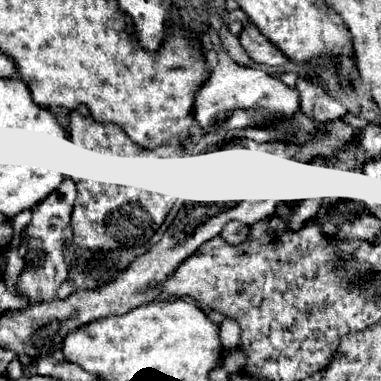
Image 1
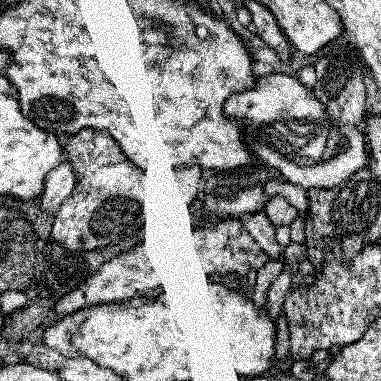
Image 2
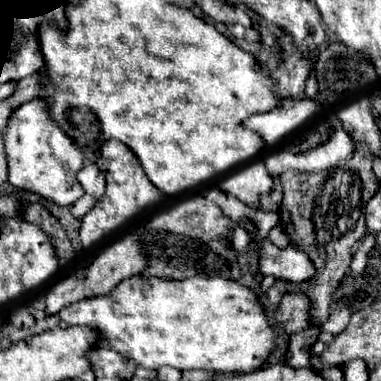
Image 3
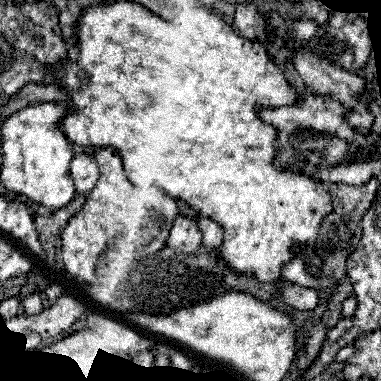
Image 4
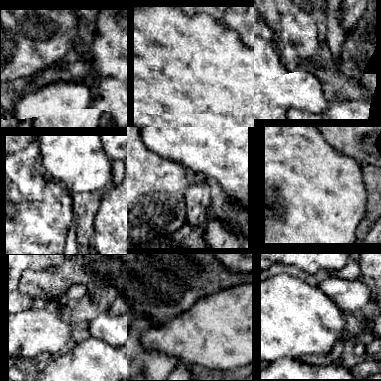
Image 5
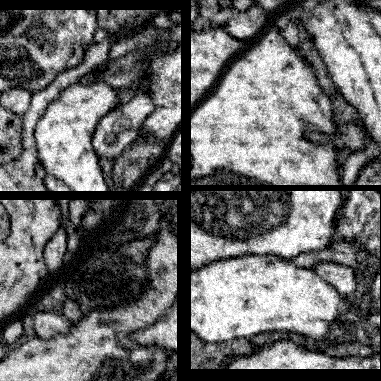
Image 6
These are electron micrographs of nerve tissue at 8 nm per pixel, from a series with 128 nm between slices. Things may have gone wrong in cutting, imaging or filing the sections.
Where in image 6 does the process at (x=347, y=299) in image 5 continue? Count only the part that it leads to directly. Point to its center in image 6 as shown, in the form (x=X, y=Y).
(x=343, y=278)

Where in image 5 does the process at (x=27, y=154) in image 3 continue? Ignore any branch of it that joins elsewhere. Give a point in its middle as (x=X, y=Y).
(x=66, y=120)

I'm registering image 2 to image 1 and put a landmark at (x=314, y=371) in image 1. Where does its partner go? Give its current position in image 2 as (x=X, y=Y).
(x=326, y=350)

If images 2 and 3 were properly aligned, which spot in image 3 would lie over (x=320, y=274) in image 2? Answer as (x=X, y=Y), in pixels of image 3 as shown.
(x=304, y=264)

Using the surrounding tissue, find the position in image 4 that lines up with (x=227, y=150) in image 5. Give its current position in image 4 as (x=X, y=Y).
(x=221, y=160)

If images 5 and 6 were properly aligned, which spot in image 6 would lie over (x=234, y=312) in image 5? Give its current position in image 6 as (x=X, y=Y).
(x=214, y=290)

